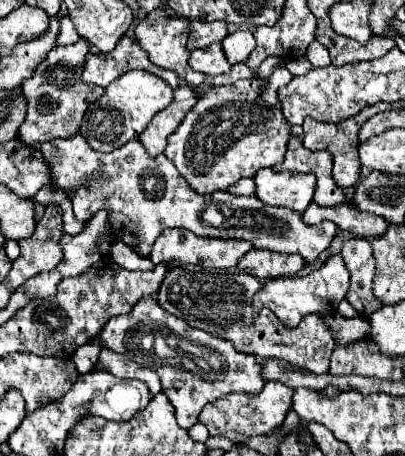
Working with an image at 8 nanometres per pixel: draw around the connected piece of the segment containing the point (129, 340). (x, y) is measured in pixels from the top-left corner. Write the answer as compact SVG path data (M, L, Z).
M153 297L141 299L127 315L111 317L91 341L99 341L103 347L123 353L131 361L155 371L183 429L191 429L197 423L207 403L235 391L259 393L265 385L261 363L253 355L239 353L229 341L189 327L183 319L167 313Z

